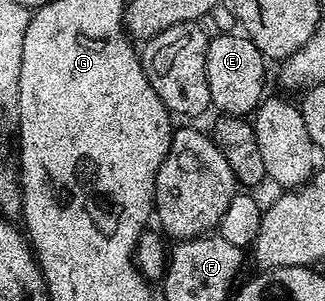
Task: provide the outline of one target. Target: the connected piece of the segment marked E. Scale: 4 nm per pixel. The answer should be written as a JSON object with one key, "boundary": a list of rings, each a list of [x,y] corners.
{"boundary":[[[236,31],[213,36],[207,46],[207,90],[209,103],[217,112],[227,116],[248,117],[256,113],[265,92],[267,61],[249,37]]]}

